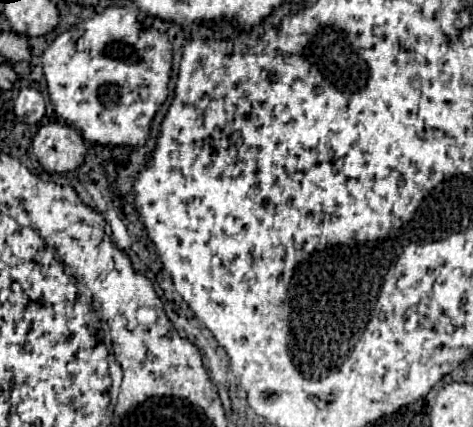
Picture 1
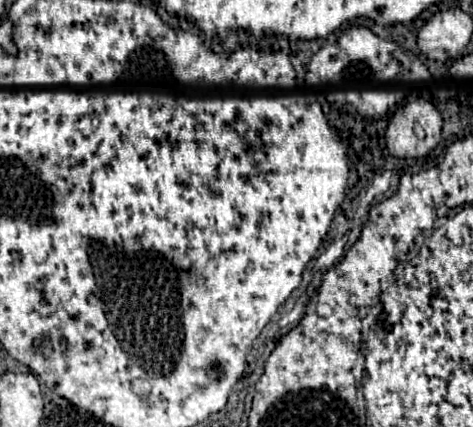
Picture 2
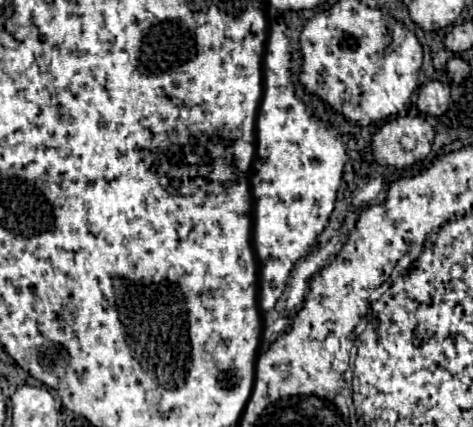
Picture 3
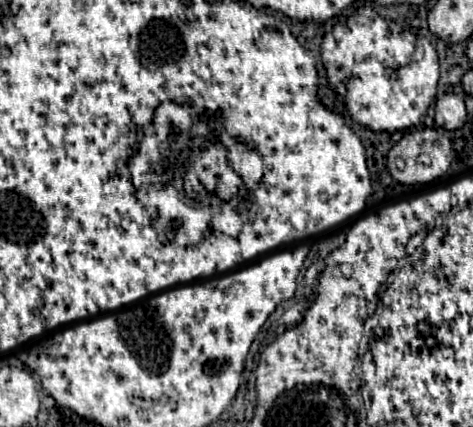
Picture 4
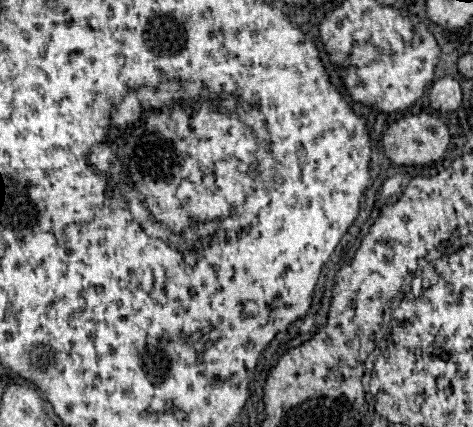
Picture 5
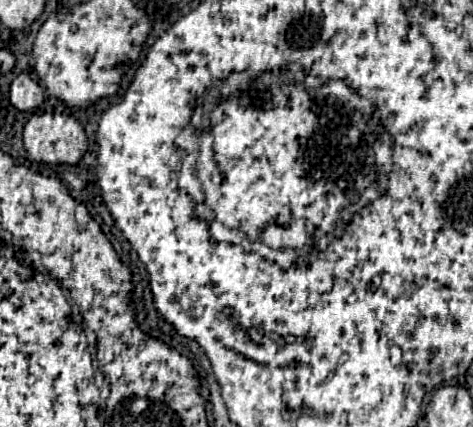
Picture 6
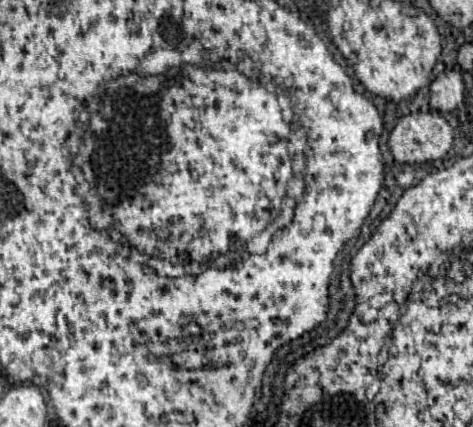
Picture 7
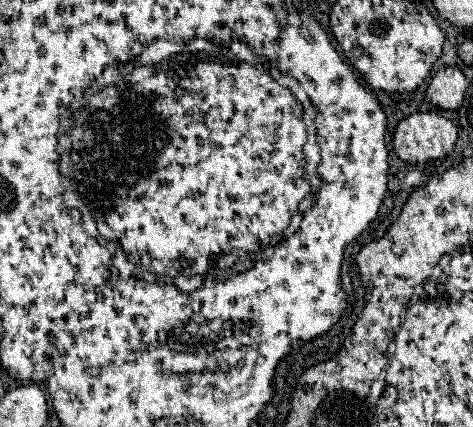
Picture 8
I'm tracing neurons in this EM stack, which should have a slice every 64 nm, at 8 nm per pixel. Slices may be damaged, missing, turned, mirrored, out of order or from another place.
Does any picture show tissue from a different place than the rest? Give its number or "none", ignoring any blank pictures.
none

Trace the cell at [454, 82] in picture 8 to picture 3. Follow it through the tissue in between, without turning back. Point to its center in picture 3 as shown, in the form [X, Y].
[434, 99]

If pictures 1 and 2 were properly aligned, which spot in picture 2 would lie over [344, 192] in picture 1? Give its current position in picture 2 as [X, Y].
[128, 171]

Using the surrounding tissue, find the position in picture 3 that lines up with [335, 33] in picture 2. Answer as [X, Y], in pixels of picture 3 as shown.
[323, 7]

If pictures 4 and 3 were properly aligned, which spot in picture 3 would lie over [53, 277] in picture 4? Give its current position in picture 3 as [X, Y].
[56, 265]

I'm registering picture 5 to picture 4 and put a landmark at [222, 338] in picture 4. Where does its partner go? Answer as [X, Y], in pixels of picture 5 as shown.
[227, 352]

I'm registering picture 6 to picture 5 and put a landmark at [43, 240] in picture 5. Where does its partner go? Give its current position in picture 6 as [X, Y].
[429, 240]

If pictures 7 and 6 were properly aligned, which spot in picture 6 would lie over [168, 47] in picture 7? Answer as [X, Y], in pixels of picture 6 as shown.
[304, 47]

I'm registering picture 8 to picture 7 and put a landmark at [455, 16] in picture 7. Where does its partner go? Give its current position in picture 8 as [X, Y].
[455, 16]

